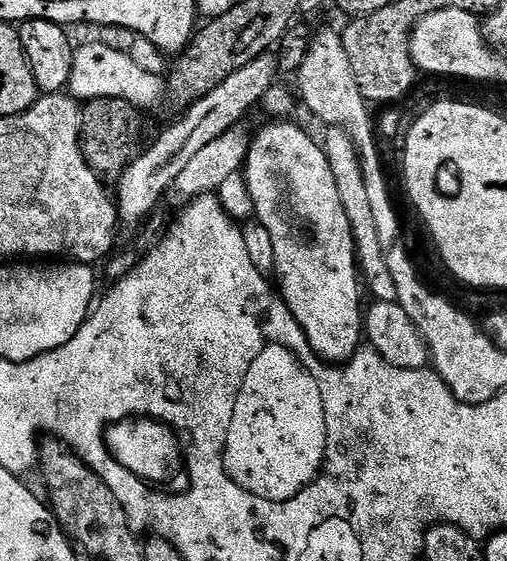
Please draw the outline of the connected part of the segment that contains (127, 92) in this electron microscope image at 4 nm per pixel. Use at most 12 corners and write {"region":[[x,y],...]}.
{"region":[[83,42],[68,91],[78,101],[164,99],[163,80],[129,53]]}

